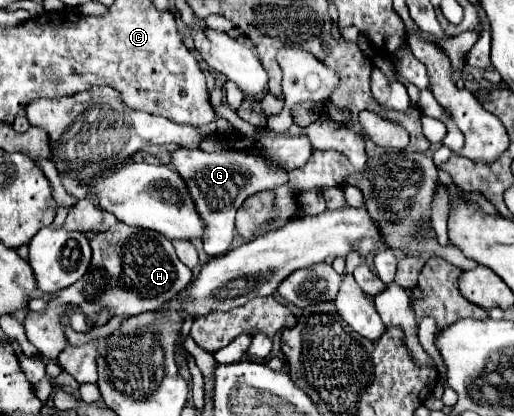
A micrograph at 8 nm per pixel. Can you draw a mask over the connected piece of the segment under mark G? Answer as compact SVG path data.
M179 147L171 155L173 169L185 179L191 197L197 205L197 211L207 227L207 233L203 237L203 249L209 257L225 255L237 235L235 231L235 211L239 205L253 193L259 191L273 191L287 183L287 171L281 167L265 161L259 155L251 155L245 151L233 151L233 153L205 153L201 149L187 149Z

